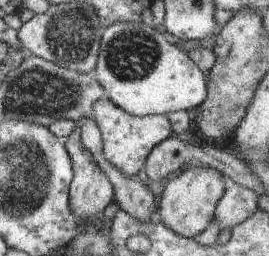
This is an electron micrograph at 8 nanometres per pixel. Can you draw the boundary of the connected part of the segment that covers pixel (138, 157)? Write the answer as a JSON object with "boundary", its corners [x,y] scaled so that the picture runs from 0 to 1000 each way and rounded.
{"boundary":[[[372,387],[349,410],[349,469],[387,543],[387,609],[468,688],[506,691],[543,652],[546,617],[576,570],[636,531],[632,477],[617,449],[502,453],[454,430],[405,387]]]}

